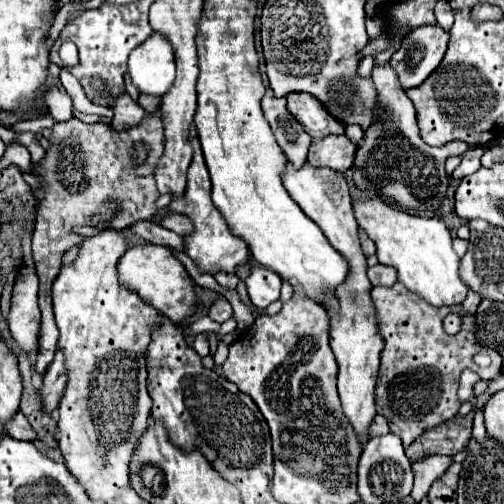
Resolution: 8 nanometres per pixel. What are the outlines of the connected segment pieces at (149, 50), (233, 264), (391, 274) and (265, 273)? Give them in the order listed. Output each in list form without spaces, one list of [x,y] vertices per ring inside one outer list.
[[[160,33],[150,35],[128,59],[128,73],[142,93],[164,95],[176,75],[174,47]]]
[[[192,127],[190,129],[190,143],[194,149],[194,157],[188,169],[188,189],[184,197],[172,197],[172,203],[164,209],[164,211],[176,211],[176,213],[184,213],[192,219],[194,223],[194,233],[184,237],[186,241],[186,253],[192,257],[192,261],[198,265],[198,269],[214,273],[216,269],[226,271],[226,273],[236,273],[236,267],[242,263],[248,263],[248,245],[244,243],[244,239],[236,237],[230,229],[226,219],[222,217],[222,213],[214,207],[212,199],[210,199],[210,175],[202,157],[202,149],[200,149],[200,141],[198,141],[198,133]]]
[[[374,265],[368,269],[368,279],[372,285],[384,285],[384,287],[392,287],[396,283],[396,269],[388,267],[388,265]]]
[[[252,265],[250,277],[246,279],[248,297],[256,307],[268,307],[272,301],[280,299],[280,285],[280,275],[260,265]]]

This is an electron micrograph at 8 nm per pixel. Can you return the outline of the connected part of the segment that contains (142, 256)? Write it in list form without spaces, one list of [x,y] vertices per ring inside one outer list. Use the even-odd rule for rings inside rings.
[[[160,245],[130,247],[118,263],[118,275],[122,285],[134,289],[144,303],[152,305],[174,323],[182,323],[186,317],[194,315],[196,311],[194,283],[188,277],[184,265],[174,257],[174,253],[168,247],[160,247]]]

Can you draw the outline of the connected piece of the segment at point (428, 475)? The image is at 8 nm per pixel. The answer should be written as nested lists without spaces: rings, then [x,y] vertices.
[[[424,457],[412,465],[414,489],[410,497],[418,503],[430,491],[430,485],[452,465],[452,457]]]

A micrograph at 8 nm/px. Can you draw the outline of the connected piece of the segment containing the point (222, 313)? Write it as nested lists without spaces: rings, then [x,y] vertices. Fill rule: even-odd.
[[[216,299],[210,307],[210,319],[218,321],[218,323],[224,323],[232,317],[232,305],[226,301],[226,299]]]

